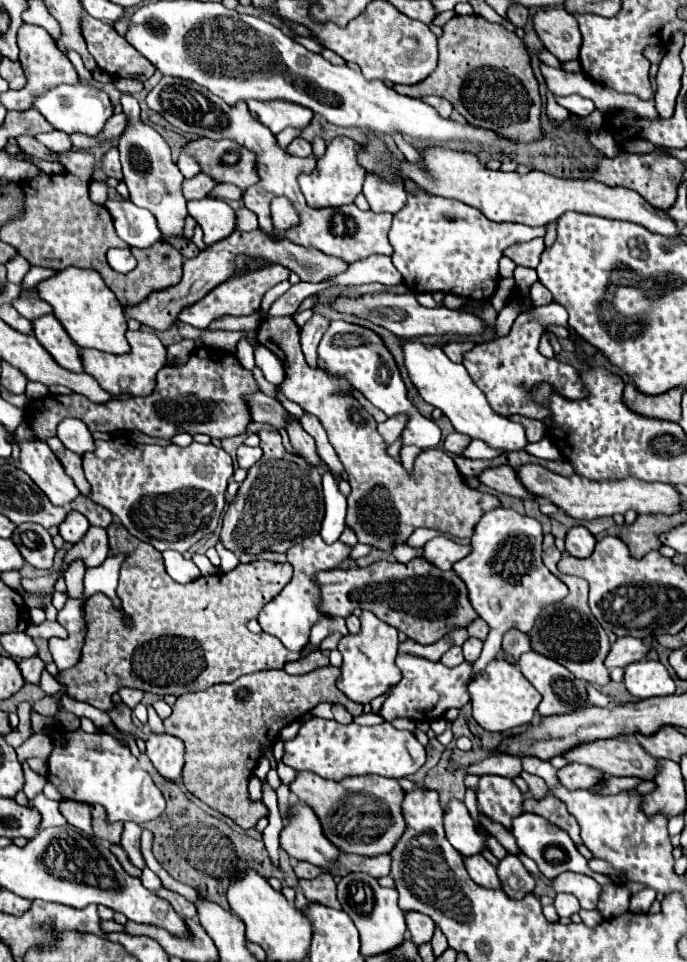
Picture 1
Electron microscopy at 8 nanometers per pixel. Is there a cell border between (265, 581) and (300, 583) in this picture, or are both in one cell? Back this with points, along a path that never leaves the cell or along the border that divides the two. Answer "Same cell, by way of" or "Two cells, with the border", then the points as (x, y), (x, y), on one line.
Two cells, with the border (257, 619), (263, 606), (268, 601), (271, 601), (276, 596), (276, 593), (281, 592), (291, 581), (293, 569), (287, 561)

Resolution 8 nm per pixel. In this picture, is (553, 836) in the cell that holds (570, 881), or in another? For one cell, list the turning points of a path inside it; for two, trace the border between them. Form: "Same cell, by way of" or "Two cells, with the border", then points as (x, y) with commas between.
Two cells, with the border (548, 880), (552, 880), (554, 877), (557, 877), (559, 874), (561, 874), (561, 872), (571, 871), (591, 875), (600, 885), (602, 885)

